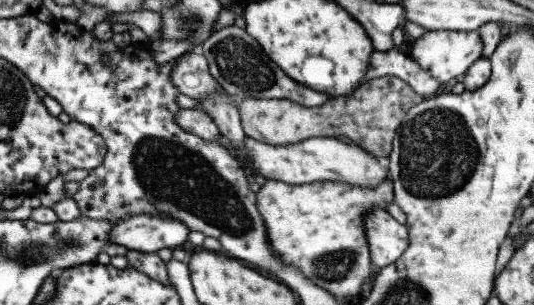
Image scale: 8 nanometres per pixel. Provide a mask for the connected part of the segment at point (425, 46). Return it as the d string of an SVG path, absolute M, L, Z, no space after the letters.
M427 31L422 37L413 40L411 58L428 71L443 86L454 77L458 78L468 71L468 67L482 57L483 44L477 31Z

